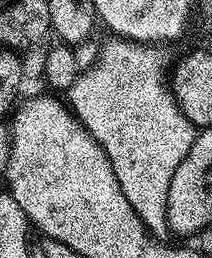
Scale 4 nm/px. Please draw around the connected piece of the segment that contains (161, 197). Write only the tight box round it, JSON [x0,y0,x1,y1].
[68,40,196,236]

